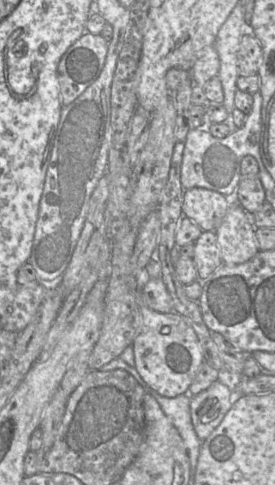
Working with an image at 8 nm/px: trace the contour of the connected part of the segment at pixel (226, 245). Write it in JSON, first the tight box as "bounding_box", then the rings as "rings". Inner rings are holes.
{"bounding_box":[215,204,259,264],"rings":[[[231,204],[215,230],[223,264],[244,263],[259,251],[251,217],[239,204]]]}

